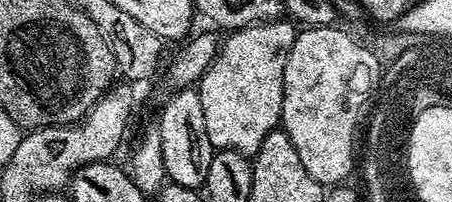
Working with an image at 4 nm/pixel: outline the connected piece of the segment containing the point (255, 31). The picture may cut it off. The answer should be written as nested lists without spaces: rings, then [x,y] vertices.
[[[277,19],[275,21],[266,21],[258,25],[250,25],[244,29],[231,32],[224,41],[224,57],[226,53],[226,61],[219,60],[216,67],[211,67],[205,75],[205,78],[197,82],[196,88],[200,95],[200,107],[204,107],[204,127],[208,127],[208,139],[214,144],[215,150],[235,149],[247,155],[257,153],[260,143],[264,143],[264,139],[271,131],[279,128],[282,120],[282,100],[284,99],[284,63],[288,63],[288,51],[292,51],[292,43],[296,36],[296,25],[290,19]]]

